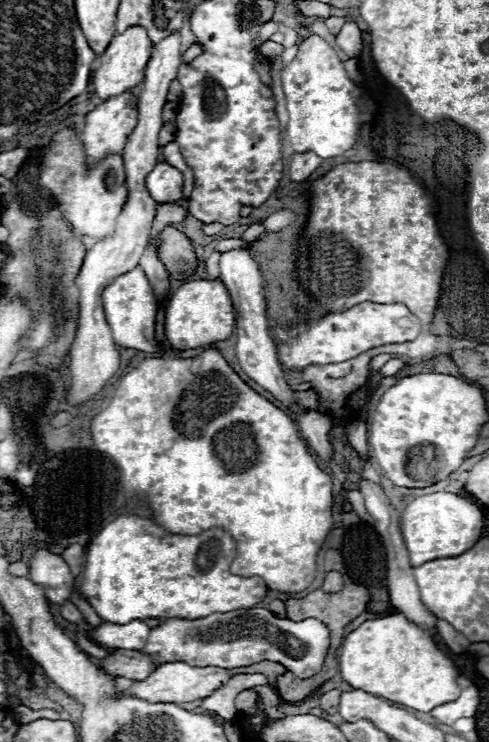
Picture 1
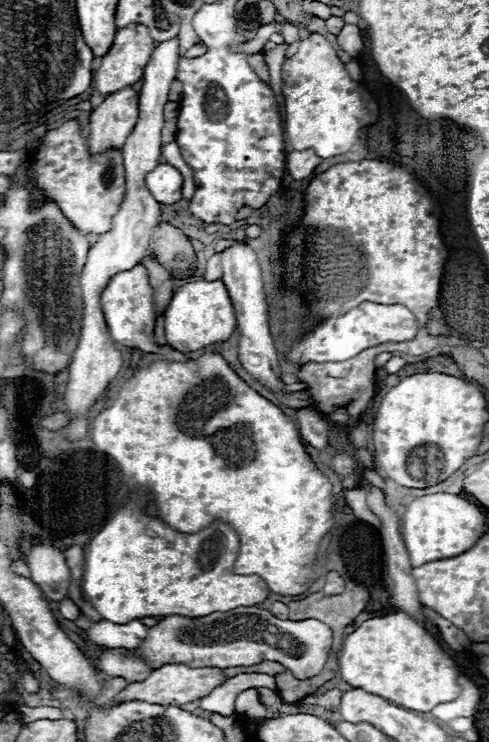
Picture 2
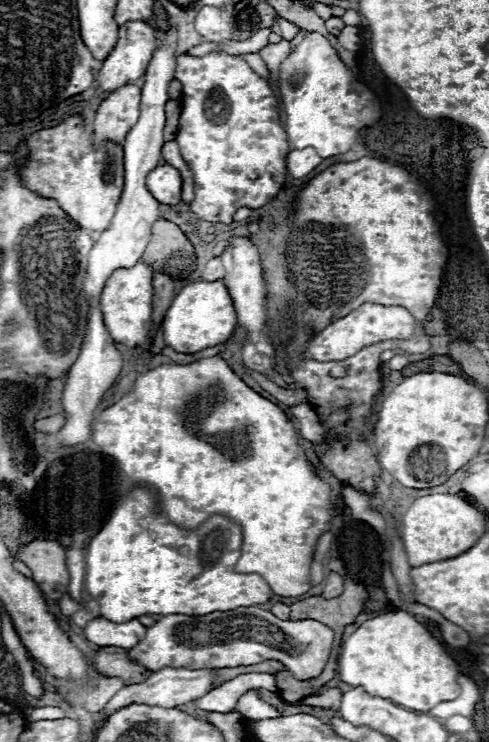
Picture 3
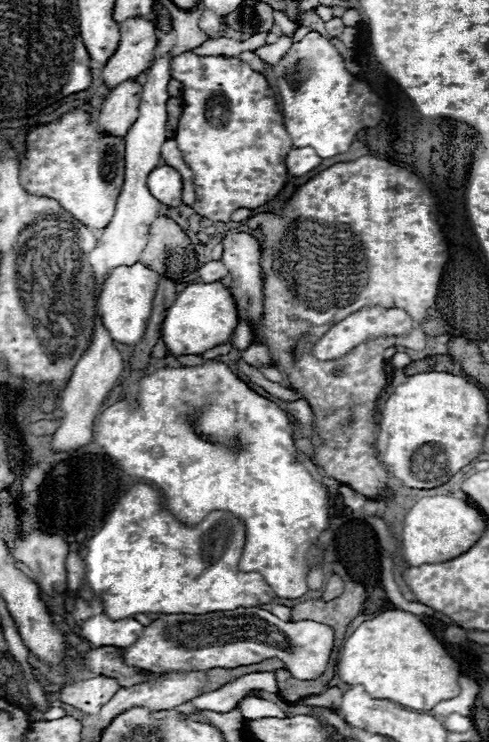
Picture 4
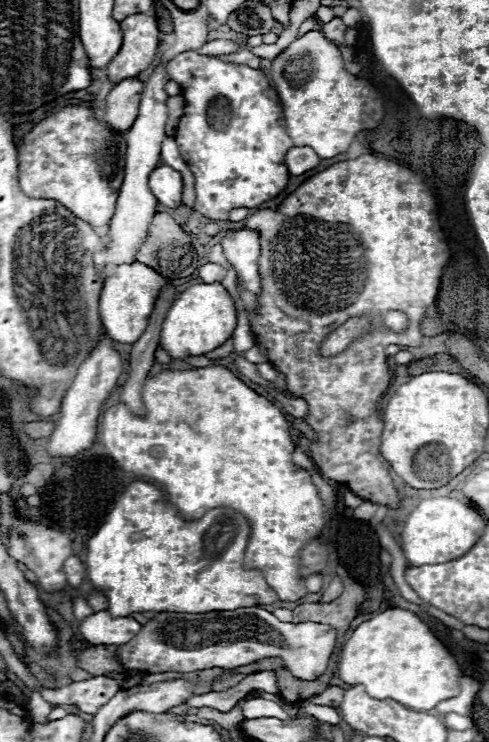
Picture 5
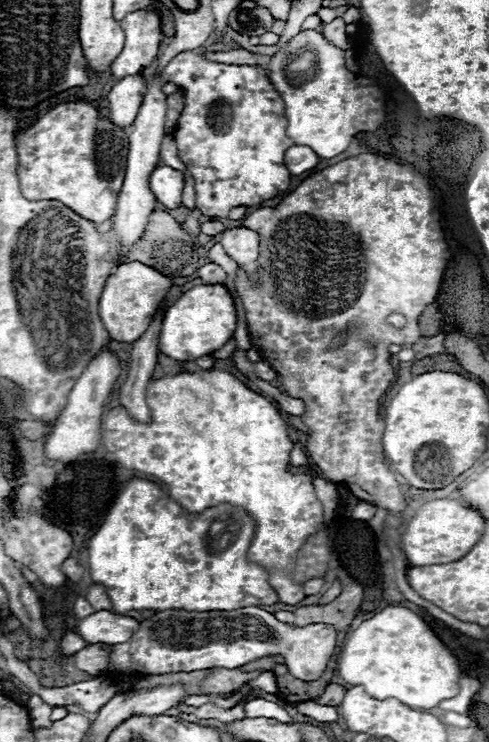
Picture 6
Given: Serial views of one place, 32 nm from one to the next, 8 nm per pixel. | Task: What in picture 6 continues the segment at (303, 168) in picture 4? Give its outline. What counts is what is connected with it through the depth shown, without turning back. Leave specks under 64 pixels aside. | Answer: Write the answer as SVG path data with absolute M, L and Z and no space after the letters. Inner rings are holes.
M290 146L290 150L286 150L284 162L292 176L300 176L302 172L312 170L320 162L320 158L308 146Z

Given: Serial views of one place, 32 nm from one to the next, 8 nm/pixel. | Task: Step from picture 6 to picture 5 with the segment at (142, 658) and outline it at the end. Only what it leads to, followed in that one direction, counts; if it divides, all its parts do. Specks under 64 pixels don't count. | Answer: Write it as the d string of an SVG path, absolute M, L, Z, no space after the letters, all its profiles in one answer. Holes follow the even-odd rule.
M258 606L236 608L222 612L186 614L186 612L160 612L142 626L134 642L118 646L118 660L126 668L142 670L148 674L158 672L196 672L208 668L238 668L264 658L278 656L294 678L316 680L330 660L336 644L336 632L328 624L318 622L280 622L272 612Z

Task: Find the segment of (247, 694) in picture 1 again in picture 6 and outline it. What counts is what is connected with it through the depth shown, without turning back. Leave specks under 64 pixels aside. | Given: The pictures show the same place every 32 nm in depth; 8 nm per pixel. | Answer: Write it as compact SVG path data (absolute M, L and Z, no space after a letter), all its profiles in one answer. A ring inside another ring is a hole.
M248 698L242 702L242 706L246 712L246 718L274 718L280 722L292 722L290 714L282 706L268 702L264 698Z

